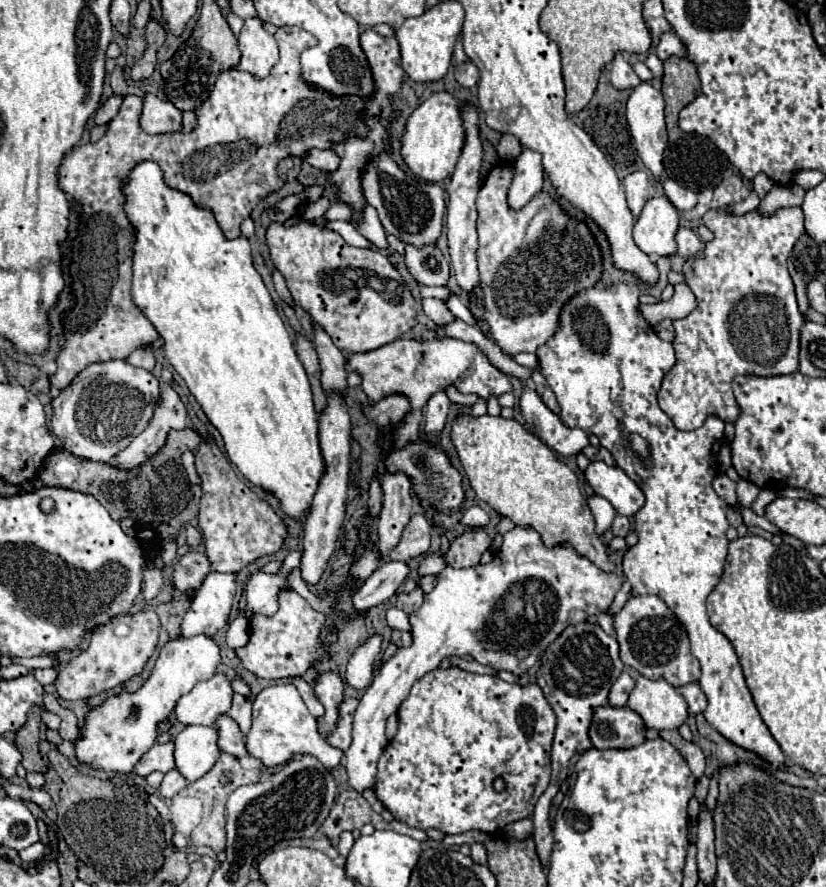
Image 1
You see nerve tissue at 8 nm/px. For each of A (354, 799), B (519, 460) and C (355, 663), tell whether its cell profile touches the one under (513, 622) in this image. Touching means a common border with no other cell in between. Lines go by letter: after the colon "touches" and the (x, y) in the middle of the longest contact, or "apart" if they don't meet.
A: touches (354, 789)
B: touches (565, 543)
C: touches (371, 680)

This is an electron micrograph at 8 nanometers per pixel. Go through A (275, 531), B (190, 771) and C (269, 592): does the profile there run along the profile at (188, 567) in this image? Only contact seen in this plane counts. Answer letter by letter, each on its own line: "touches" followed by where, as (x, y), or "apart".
A: touches (208, 560)
B: apart
C: apart

